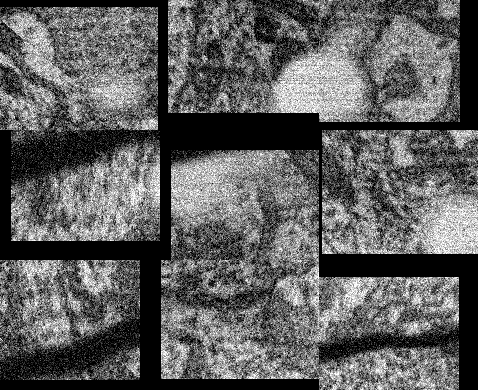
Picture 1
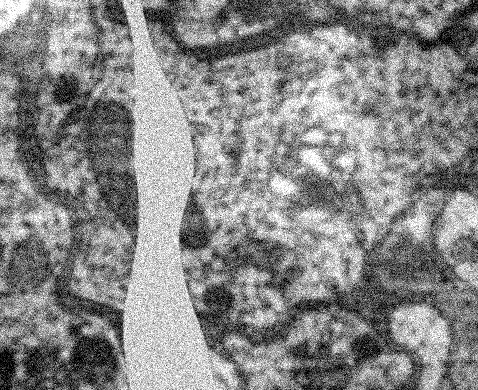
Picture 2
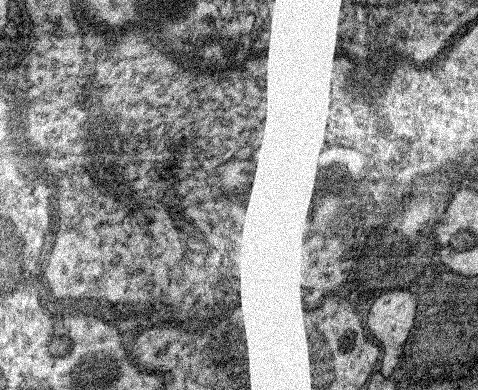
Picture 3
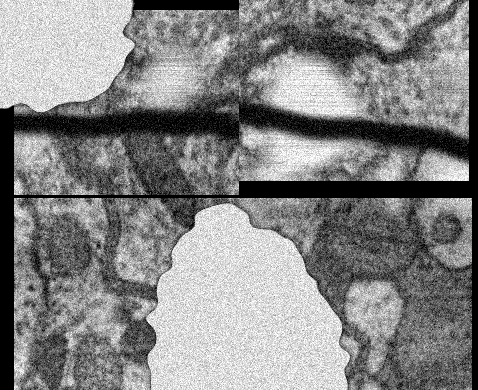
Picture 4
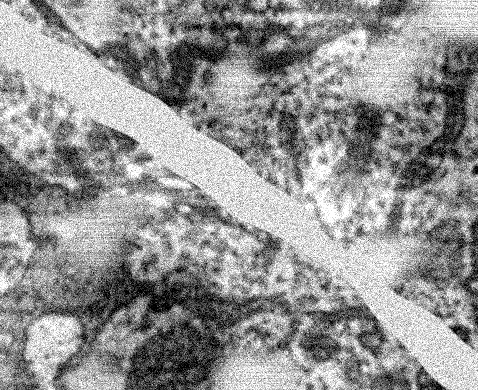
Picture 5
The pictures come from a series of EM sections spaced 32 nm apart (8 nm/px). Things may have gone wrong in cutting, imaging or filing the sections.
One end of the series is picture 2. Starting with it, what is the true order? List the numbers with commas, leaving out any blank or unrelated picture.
2, 4, 1, 3, 5

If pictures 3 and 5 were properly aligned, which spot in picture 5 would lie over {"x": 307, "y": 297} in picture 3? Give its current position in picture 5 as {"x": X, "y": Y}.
{"x": 167, "y": 289}

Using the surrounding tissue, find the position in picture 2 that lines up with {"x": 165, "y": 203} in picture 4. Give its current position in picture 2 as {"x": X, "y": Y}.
{"x": 128, "y": 228}

